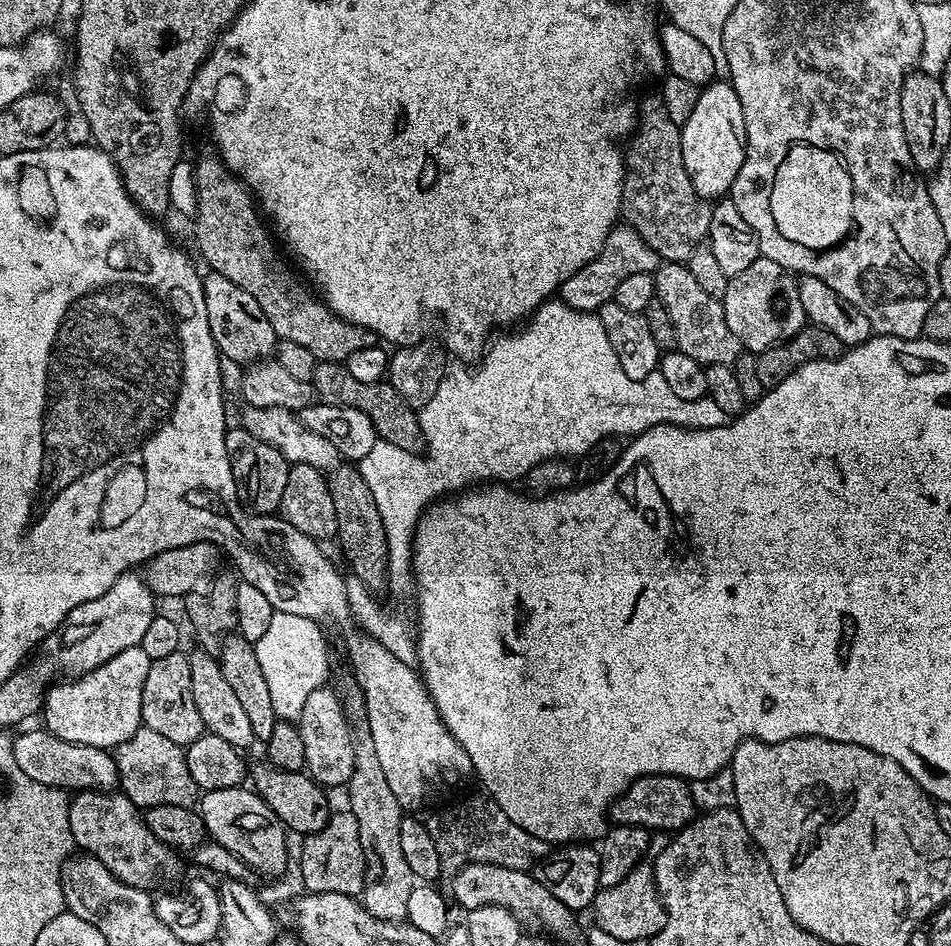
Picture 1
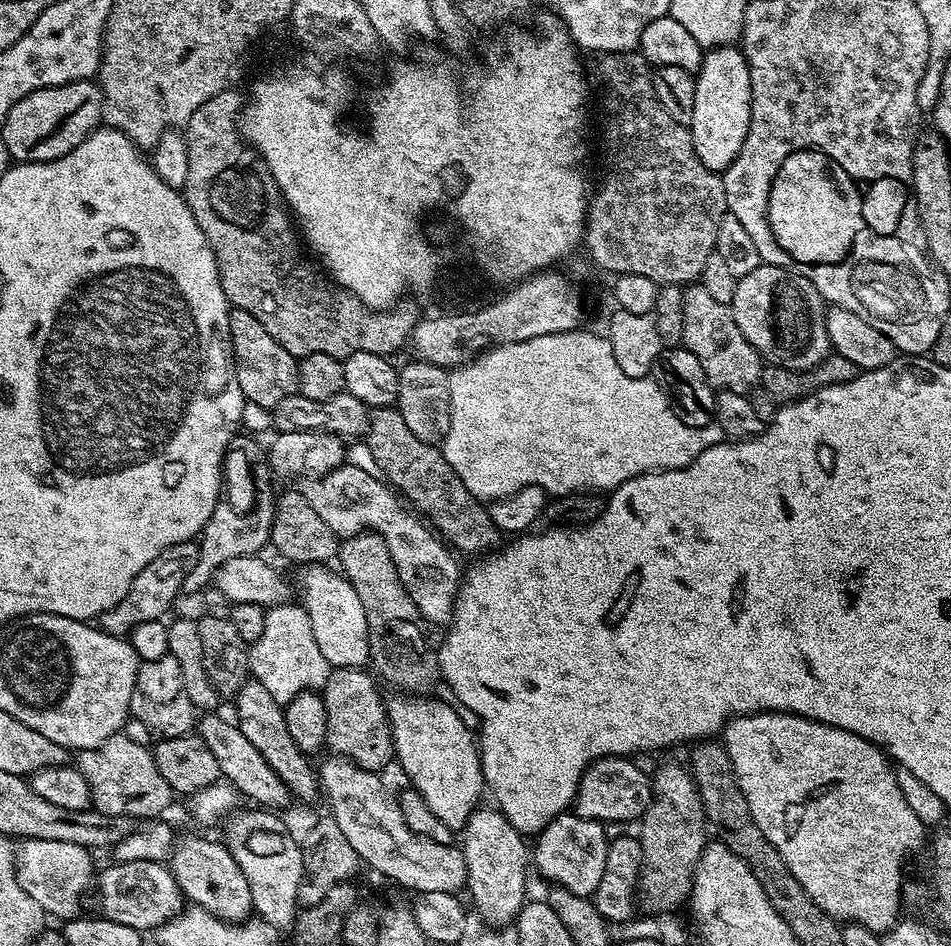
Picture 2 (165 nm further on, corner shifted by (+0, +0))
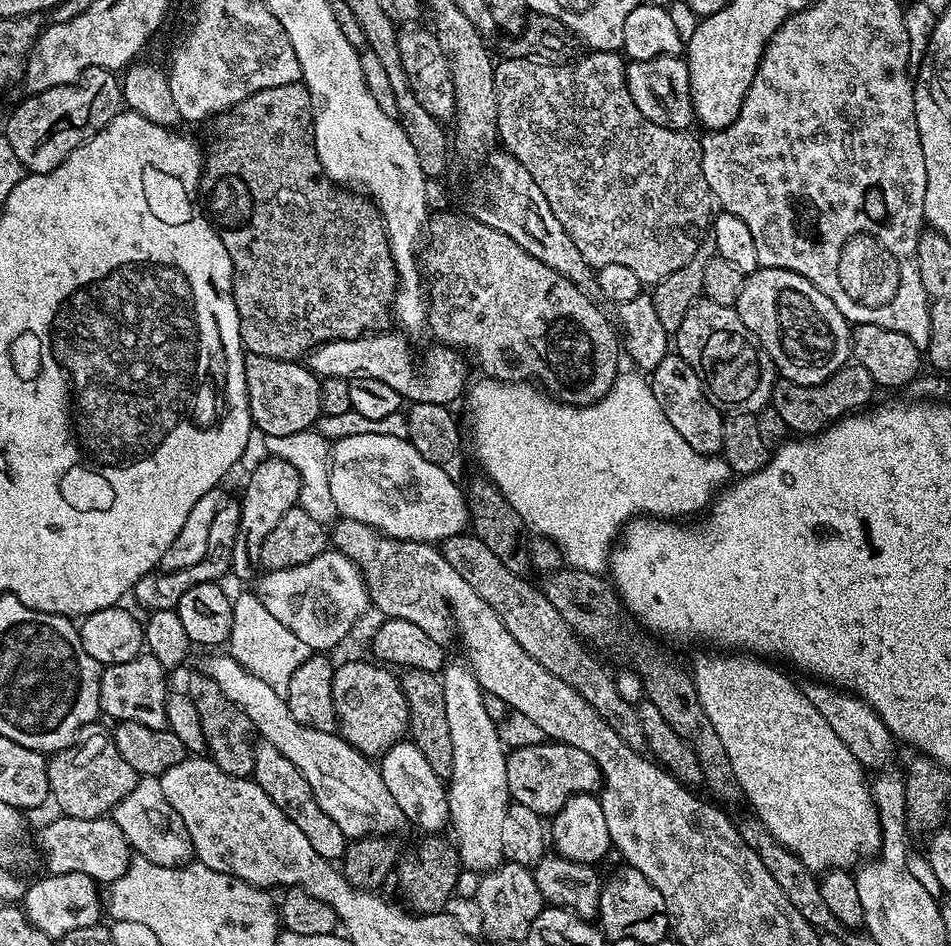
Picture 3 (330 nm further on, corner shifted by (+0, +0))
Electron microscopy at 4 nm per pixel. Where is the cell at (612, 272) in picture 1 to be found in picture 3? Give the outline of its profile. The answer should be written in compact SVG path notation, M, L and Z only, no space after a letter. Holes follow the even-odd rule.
M369 334L353 340L335 340L312 349L306 357L306 367L324 380L342 378L350 381L359 376L378 378L386 386L398 390L401 398L408 402L421 404L455 405L455 400L464 392L464 383L468 380L468 364L455 348L435 346L424 360L424 376L416 369L412 361L412 352L400 336L393 334Z

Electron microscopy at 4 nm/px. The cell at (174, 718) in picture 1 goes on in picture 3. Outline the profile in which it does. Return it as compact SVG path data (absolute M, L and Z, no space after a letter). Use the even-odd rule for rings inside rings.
M141 654L130 662L105 667L100 674L100 710L106 717L113 716L113 721L142 722L150 730L162 730L168 727L166 722L166 702L170 685L169 673L149 654Z

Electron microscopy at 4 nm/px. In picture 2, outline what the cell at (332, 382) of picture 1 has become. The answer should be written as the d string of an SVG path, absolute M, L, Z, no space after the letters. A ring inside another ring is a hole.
M376 406L369 411L366 443L374 454L374 462L378 462L381 473L405 497L408 495L416 499L417 506L432 519L431 527L457 553L484 554L501 543L502 534L496 528L489 509L472 496L470 490L466 490L462 478L458 478L450 462L446 462L441 449L435 444L427 444L422 437L414 434L414 430L410 430L410 426L406 426L406 422L402 422L399 408Z

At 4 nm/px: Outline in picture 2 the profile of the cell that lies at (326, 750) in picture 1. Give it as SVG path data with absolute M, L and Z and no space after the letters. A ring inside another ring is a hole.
M332 668L322 695L324 698L324 742L329 753L344 757L357 768L379 773L394 760L392 731L388 725L385 697L364 668Z

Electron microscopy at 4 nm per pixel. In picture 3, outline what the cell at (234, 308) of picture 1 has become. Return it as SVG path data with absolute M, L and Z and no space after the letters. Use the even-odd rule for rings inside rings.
M245 355L244 369L246 370L246 394L252 422L257 433L264 432L265 437L285 436L309 431L320 419L322 413L322 383L321 377L315 376L303 363L295 360L279 360L265 356Z

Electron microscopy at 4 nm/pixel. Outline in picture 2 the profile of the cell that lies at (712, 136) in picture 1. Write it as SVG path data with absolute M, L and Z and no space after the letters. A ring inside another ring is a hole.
M736 46L713 48L700 63L699 72L695 73L694 118L690 125L694 154L702 166L711 172L723 173L738 158L742 142L750 130L752 113L752 87L750 70L743 51Z

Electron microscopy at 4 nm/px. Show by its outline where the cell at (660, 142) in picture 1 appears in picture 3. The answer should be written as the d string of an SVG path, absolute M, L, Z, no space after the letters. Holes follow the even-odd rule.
M589 51L575 64L543 64L540 60L501 59L495 65L496 77L494 86L497 94L497 130L499 141L511 156L526 168L530 178L538 182L538 190L546 194L546 202L550 202L550 210L562 222L562 227L570 238L574 238L574 246L582 253L582 258L594 270L610 266L626 266L632 273L638 274L641 285L655 286L669 278L675 271L687 265L702 245L710 232L714 219L714 197L708 189L706 174L702 170L702 150L700 140L692 137L691 131L675 132L669 128L650 122L634 104L634 98L628 89L628 69L626 60L620 52Z

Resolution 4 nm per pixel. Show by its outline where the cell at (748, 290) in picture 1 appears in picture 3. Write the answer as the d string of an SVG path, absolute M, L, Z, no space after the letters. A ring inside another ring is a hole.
M759 267L745 279L742 294L738 294L734 307L746 330L753 332L766 354L770 354L777 373L783 379L806 386L824 384L853 359L849 320L840 313L838 306L834 306L834 302L830 302L830 298L826 298L826 294L822 294L822 290L818 290L818 286L802 278L802 274L785 268Z

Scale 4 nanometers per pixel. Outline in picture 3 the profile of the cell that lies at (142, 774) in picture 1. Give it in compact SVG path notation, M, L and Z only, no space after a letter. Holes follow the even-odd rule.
M107 731L91 732L79 742L48 756L48 790L51 799L54 804L56 800L63 815L74 818L107 817L112 808L118 806L118 802L122 802L130 790L134 790L138 779L134 766L128 765L126 758L118 754L118 746L114 746L111 735Z

